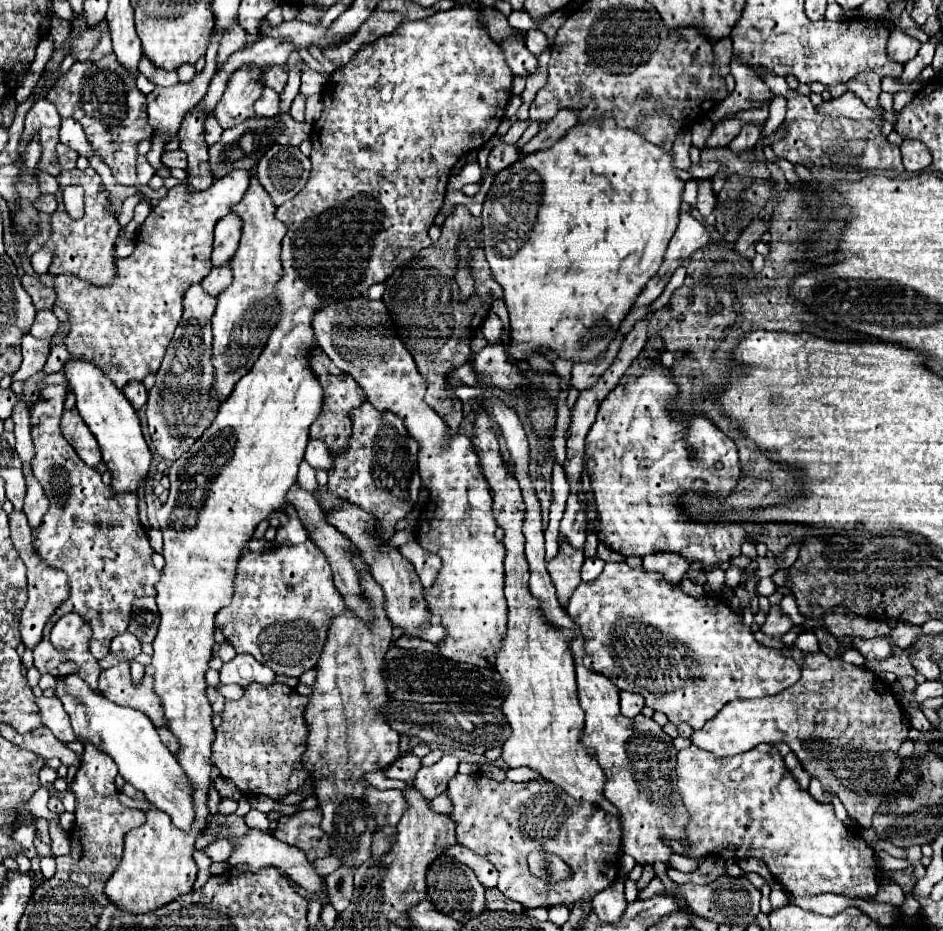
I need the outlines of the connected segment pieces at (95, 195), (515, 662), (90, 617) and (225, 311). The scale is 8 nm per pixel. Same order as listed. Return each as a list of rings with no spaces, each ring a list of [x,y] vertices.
[[[88,167],[84,171],[72,169],[68,171],[70,183],[84,187],[84,217],[70,219],[66,205],[60,205],[62,201],[62,189],[56,193],[58,209],[52,213],[52,239],[48,243],[56,243],[56,261],[52,261],[52,275],[60,273],[72,273],[80,277],[82,281],[88,281],[94,287],[108,287],[116,279],[116,265],[112,257],[112,249],[120,231],[118,221],[104,209],[104,191],[102,191],[102,179],[100,175]]]
[[[480,399],[474,401],[476,421],[474,421],[474,437],[472,445],[480,457],[480,467],[484,477],[488,479],[490,487],[494,489],[494,519],[504,529],[504,547],[506,547],[506,601],[508,601],[508,631],[500,643],[500,649],[496,653],[496,671],[500,673],[502,681],[508,685],[508,695],[502,703],[502,713],[510,723],[512,735],[502,747],[502,759],[508,767],[530,767],[540,773],[546,781],[554,783],[556,787],[564,789],[570,797],[588,801],[590,805],[598,805],[598,801],[604,799],[604,783],[606,775],[592,759],[592,755],[586,749],[580,749],[580,729],[584,727],[584,711],[578,705],[576,697],[576,675],[572,665],[572,653],[568,653],[568,633],[572,631],[560,631],[560,629],[548,629],[544,621],[540,621],[540,613],[536,613],[536,599],[528,593],[528,563],[524,553],[524,535],[522,535],[522,521],[524,521],[524,501],[520,487],[510,473],[504,469],[504,461],[498,451],[498,439],[494,431],[490,429],[490,419],[486,413],[480,413]]]
[[[44,385],[38,401],[30,407],[32,443],[36,451],[32,469],[50,499],[50,509],[42,517],[36,545],[48,565],[62,569],[68,575],[70,585],[68,599],[52,613],[44,627],[42,641],[34,647],[34,667],[40,673],[50,673],[54,677],[72,673],[72,661],[64,661],[48,639],[58,617],[66,613],[78,613],[84,617],[92,627],[90,653],[96,659],[104,659],[110,651],[110,641],[128,627],[132,601],[142,595],[156,595],[154,585],[160,581],[160,571],[152,565],[154,551],[148,543],[146,529],[138,521],[136,493],[114,493],[112,487],[102,483],[102,475],[84,465],[76,455],[74,447],[60,431],[64,399],[66,387]]]
[[[252,171],[252,185],[244,199],[232,209],[242,217],[242,239],[240,247],[232,259],[234,279],[230,287],[226,287],[218,295],[218,307],[212,317],[212,365],[214,365],[214,383],[210,389],[210,399],[214,403],[222,403],[230,397],[234,385],[242,375],[250,371],[254,361],[258,359],[272,325],[280,317],[280,307],[272,297],[272,285],[282,277],[282,261],[280,261],[280,243],[284,239],[284,225],[276,219],[276,205],[264,191],[264,187],[256,181],[256,173]]]

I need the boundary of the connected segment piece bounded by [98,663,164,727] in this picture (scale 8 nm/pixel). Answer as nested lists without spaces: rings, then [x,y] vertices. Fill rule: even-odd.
[[[118,663],[100,673],[98,688],[110,701],[146,713],[156,727],[164,725],[164,711],[160,709],[160,701],[156,701],[156,693],[152,693],[150,675],[144,675],[140,685],[132,685],[128,663]]]

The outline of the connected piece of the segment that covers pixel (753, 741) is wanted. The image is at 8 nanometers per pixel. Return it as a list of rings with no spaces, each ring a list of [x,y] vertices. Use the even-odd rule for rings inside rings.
[[[806,653],[798,683],[774,697],[730,701],[712,721],[708,721],[708,725],[694,731],[690,741],[718,757],[738,755],[760,743],[788,743],[792,753],[796,753],[798,761],[804,765],[804,771],[808,771],[810,777],[816,777],[832,797],[842,801],[852,821],[868,829],[882,799],[888,797],[888,789],[896,783],[902,771],[898,749],[908,739],[908,731],[910,721],[888,683],[876,679],[866,667],[856,667],[842,659],[830,659],[824,653]]]

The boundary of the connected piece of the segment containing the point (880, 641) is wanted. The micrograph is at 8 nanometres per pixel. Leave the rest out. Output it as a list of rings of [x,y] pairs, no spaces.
[[[850,637],[852,647],[858,649],[864,659],[878,659],[878,657],[890,657],[894,643],[888,637],[874,637],[874,639],[862,639],[862,637]]]

